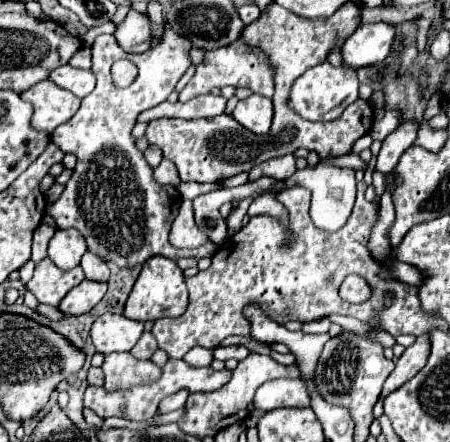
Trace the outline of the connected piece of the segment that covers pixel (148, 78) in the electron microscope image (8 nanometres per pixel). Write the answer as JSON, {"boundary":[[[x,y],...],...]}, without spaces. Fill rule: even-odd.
{"boundary":[[[165,29],[159,47],[139,55],[125,53],[117,41],[113,41],[113,35],[99,35],[91,45],[91,71],[97,77],[97,87],[81,101],[73,119],[51,133],[51,141],[63,153],[73,153],[77,157],[77,165],[61,197],[47,207],[47,215],[53,217],[59,229],[73,227],[81,231],[91,253],[105,261],[113,261],[119,267],[135,267],[153,255],[177,261],[181,257],[213,257],[217,251],[217,245],[210,240],[199,249],[175,249],[169,245],[169,227],[181,205],[179,191],[153,179],[153,169],[131,135],[139,113],[163,103],[181,75],[191,67],[189,49],[189,41],[177,37],[173,29]],[[119,59],[129,59],[137,65],[137,77],[127,89],[119,89],[111,83],[109,69]]]}

